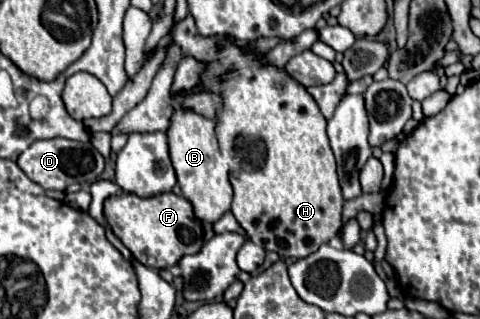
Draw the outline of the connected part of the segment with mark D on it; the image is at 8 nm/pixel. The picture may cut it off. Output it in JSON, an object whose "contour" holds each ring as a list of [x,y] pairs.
{"contour":[[[56,137],[52,141],[36,141],[32,149],[26,149],[18,157],[20,169],[38,185],[44,189],[58,189],[64,191],[70,183],[80,185],[92,185],[100,179],[106,167],[106,159],[98,149],[94,149],[92,143],[80,143],[80,141],[68,141],[62,137]]]}

